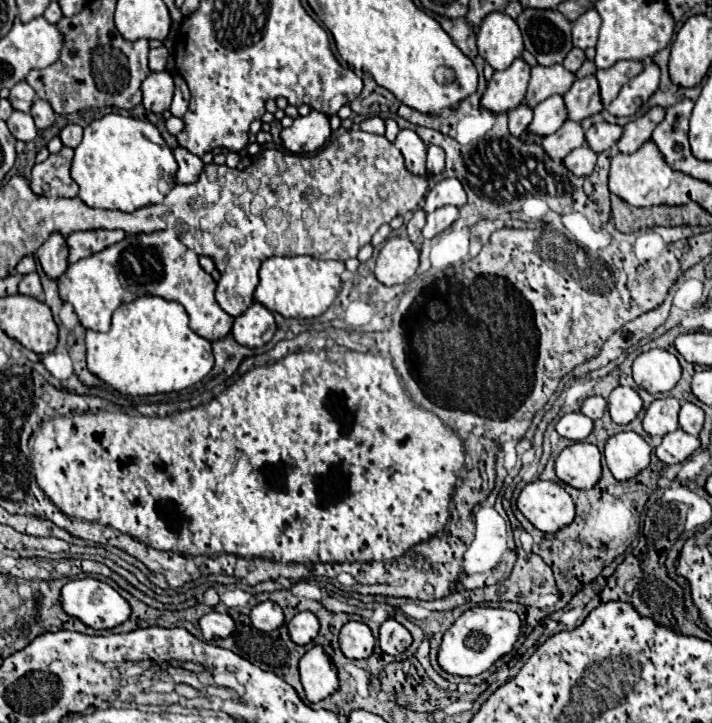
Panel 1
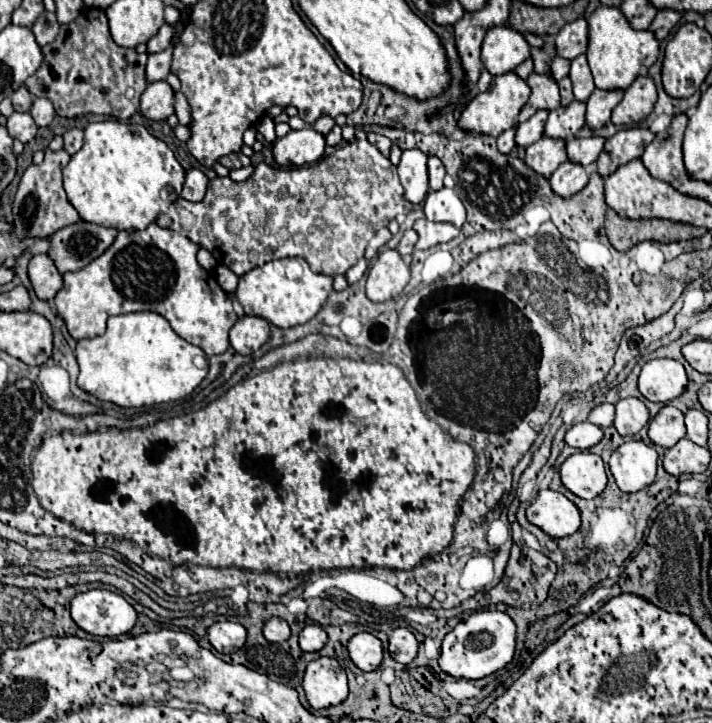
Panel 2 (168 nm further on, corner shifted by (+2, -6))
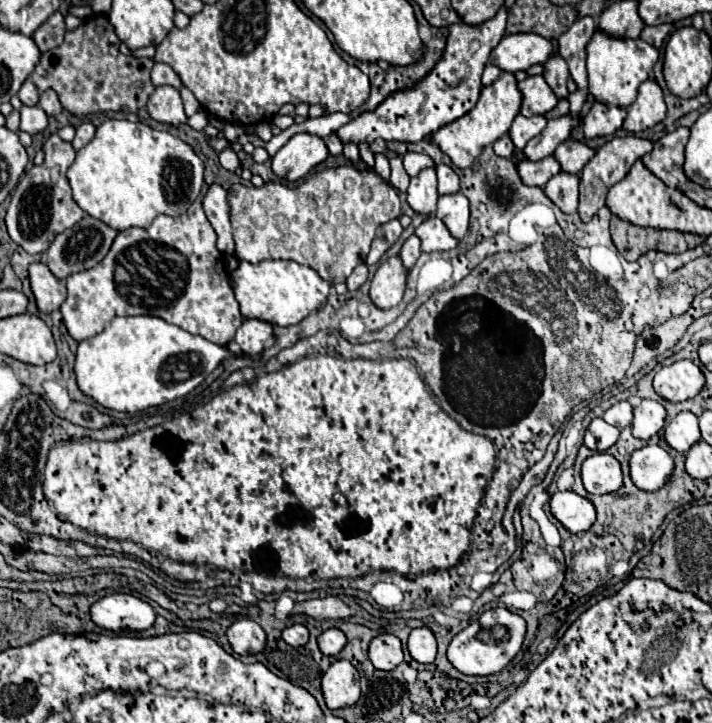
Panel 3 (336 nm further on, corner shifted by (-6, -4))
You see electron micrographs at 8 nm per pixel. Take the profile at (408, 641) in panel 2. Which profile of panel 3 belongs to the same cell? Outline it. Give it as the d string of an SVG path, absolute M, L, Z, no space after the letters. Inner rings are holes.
M414 628L408 638L408 650L416 662L432 664L438 652L436 638L430 628Z

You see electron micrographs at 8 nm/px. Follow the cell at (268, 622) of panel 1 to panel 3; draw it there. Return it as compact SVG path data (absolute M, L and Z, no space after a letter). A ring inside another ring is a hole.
M292 624L292 626L288 626L288 628L282 632L282 638L284 638L286 644L290 644L290 646L294 646L294 648L300 648L300 646L306 646L310 634L308 634L306 626L302 626L302 624Z

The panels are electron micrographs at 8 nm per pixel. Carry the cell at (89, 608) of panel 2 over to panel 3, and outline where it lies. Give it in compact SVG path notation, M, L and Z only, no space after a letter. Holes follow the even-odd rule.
M110 594L92 604L92 620L100 628L116 634L148 630L154 620L154 608L132 594Z

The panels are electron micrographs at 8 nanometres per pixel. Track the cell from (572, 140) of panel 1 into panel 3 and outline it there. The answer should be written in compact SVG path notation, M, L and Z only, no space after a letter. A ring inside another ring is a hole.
M550 156L538 162L530 162L530 160L522 160L518 164L518 176L522 178L522 182L526 182L526 186L538 186L544 188L546 182L556 176L560 172L560 164Z

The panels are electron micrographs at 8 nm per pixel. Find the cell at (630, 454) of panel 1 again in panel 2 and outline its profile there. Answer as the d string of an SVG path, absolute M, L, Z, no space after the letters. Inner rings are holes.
M628 440L618 446L610 460L610 472L622 492L638 492L654 482L658 454L644 442Z

